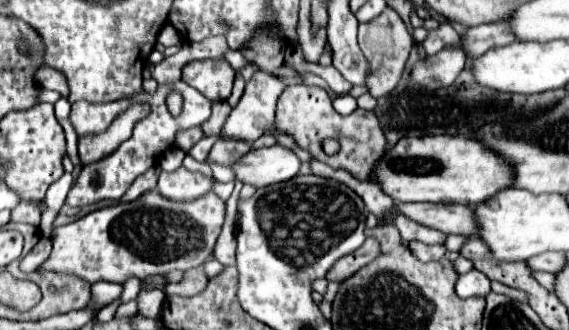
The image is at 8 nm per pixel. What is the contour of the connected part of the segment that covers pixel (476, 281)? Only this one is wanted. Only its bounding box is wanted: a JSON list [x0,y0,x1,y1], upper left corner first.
[455,269,491,297]

